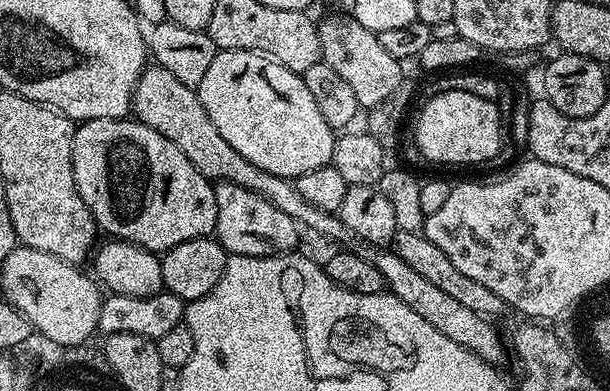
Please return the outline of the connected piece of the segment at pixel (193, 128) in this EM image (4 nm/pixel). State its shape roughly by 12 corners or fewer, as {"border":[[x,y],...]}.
{"border":[[145,67],[132,112],[207,180],[271,200],[297,225],[349,239],[339,215],[258,170],[210,122],[197,89]]}

